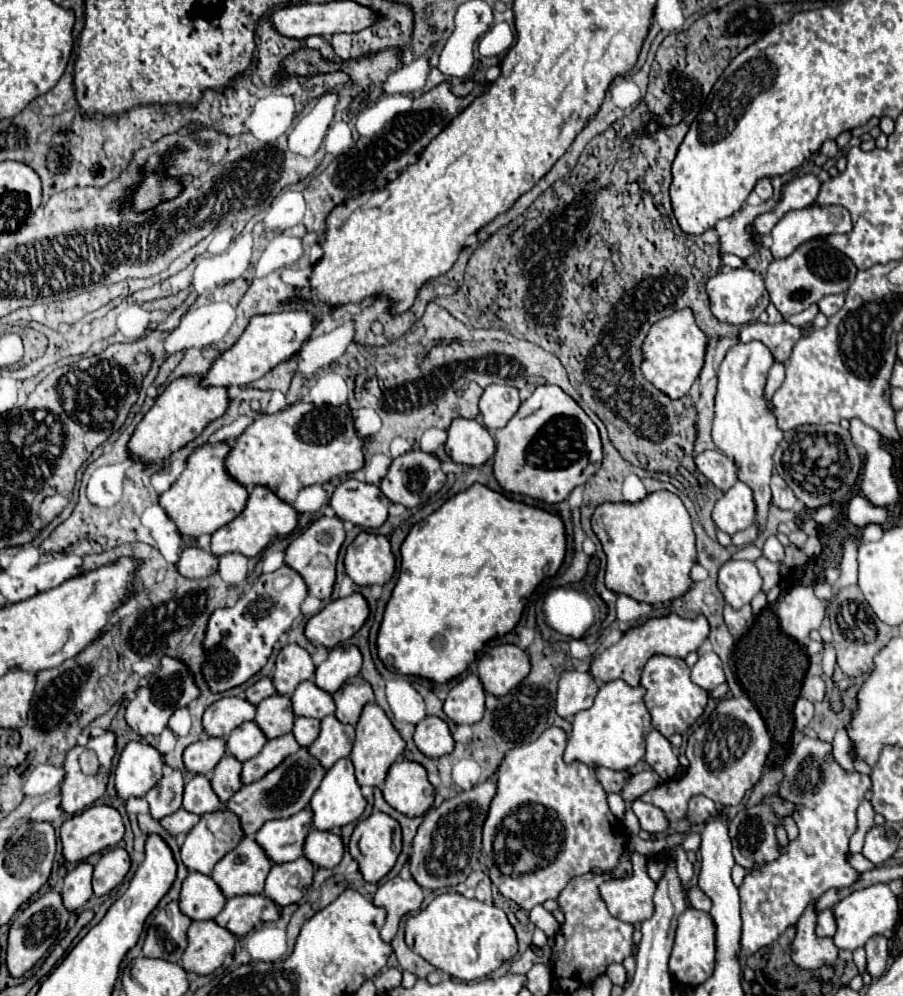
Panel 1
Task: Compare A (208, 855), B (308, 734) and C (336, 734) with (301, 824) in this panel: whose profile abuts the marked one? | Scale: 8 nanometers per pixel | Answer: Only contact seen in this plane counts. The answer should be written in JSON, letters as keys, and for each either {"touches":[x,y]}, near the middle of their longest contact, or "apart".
{"A":"apart","B":"apart","C":"apart"}

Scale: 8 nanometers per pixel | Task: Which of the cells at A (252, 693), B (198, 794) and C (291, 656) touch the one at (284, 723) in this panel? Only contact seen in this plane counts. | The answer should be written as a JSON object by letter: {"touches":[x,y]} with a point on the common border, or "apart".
{"A":{"touches":[266,697]},"B":"apart","C":{"touches":[283,694]}}

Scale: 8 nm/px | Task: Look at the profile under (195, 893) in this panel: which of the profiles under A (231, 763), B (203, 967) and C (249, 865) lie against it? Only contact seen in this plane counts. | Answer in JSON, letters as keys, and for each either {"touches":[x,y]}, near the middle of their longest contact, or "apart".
{"A":"apart","B":{"touches":[203,919]},"C":{"touches":[219,886]}}

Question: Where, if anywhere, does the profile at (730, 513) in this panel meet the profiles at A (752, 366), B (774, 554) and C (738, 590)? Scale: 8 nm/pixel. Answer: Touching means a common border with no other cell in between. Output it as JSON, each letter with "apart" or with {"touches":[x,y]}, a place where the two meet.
{"A":{"touches":[752,497]},"B":"apart","C":"apart"}

